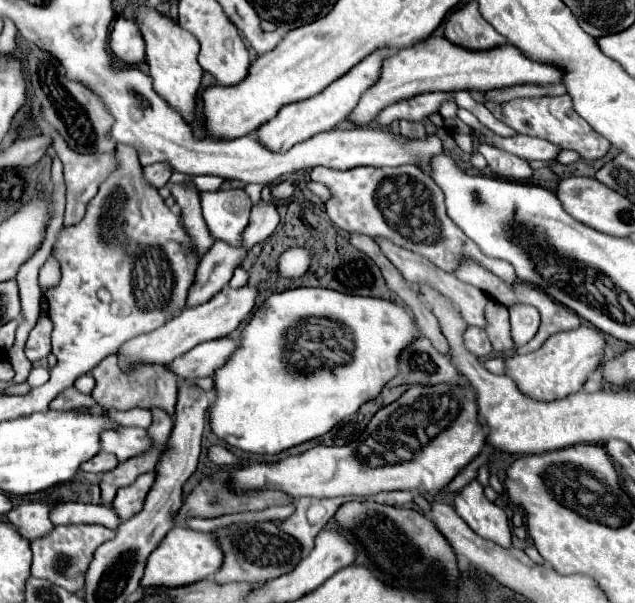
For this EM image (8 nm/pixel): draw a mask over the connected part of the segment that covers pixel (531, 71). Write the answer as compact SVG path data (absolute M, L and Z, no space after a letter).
M429 36L423 42L393 52L393 56L385 60L385 68L381 68L381 80L377 80L377 84L373 84L373 88L361 96L353 116L349 116L349 122L355 126L367 126L381 112L381 108L385 108L385 104L409 100L425 92L487 92L493 88L505 88L507 84L557 84L563 80L563 74L565 72L561 72L561 68L527 58L513 44L501 44L485 52L469 52L469 48L457 48L455 44L449 44L445 36Z

